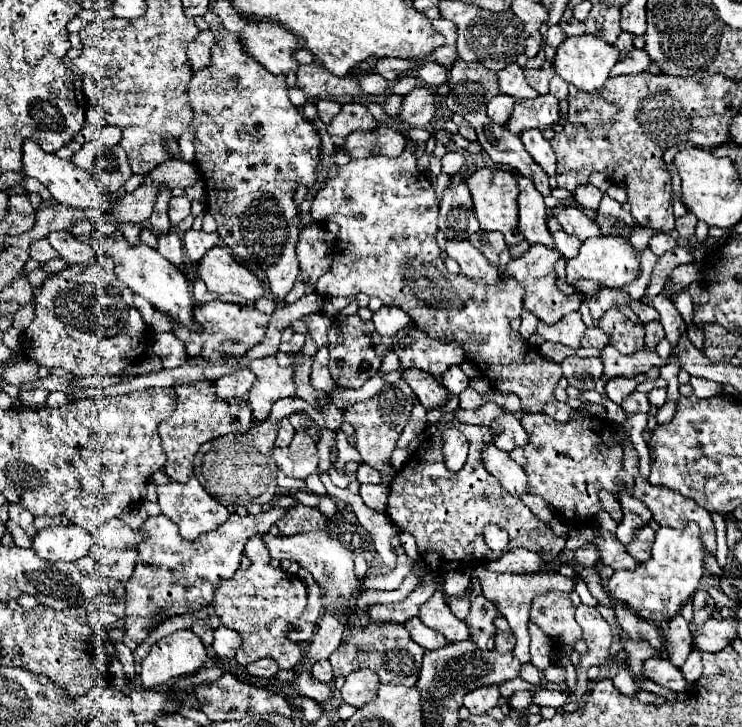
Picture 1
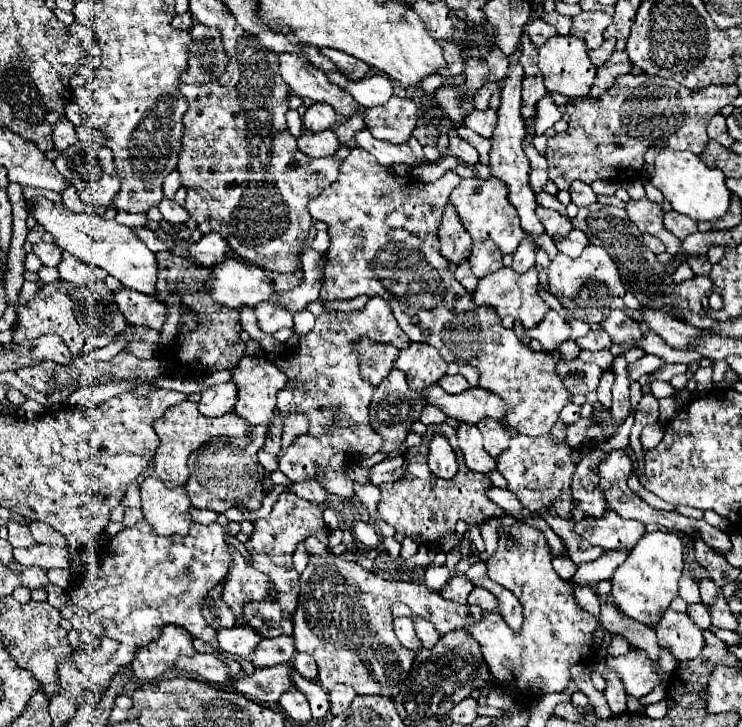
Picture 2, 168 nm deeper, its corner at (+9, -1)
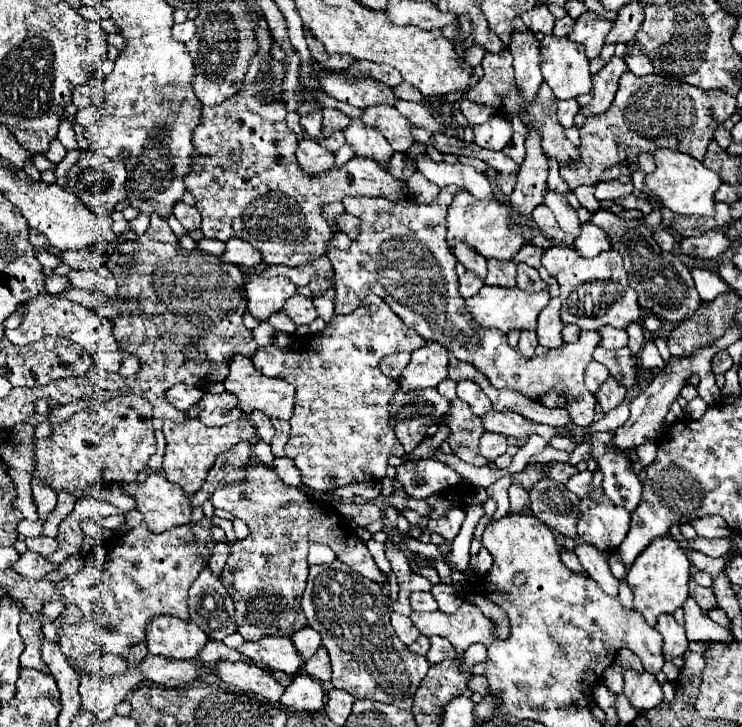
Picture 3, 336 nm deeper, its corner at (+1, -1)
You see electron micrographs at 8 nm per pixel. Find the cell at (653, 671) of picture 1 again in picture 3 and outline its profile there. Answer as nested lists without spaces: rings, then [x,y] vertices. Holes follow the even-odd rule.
[[[624,671],[624,695],[636,711],[648,711],[662,701],[662,689],[652,673]]]

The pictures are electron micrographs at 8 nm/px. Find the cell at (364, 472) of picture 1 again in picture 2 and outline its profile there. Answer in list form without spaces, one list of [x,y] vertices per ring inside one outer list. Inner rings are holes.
[[[402,455],[378,463],[376,467],[372,467],[370,483],[382,485],[382,483],[392,483],[392,481],[400,479],[400,477],[404,475],[404,465],[406,465],[406,463],[404,463],[404,457],[402,457]]]

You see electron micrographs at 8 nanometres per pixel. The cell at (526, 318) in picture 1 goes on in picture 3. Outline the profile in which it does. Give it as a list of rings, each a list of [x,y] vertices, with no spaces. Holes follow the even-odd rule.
[[[522,331],[520,333],[520,343],[518,343],[518,353],[526,355],[526,357],[534,357],[534,349],[536,349],[536,333],[534,331]]]

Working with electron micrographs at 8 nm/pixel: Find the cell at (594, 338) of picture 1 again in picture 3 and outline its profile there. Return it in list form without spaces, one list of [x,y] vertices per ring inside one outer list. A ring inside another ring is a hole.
[[[600,327],[600,335],[602,335],[602,341],[600,345],[606,347],[606,349],[620,349],[628,343],[628,333],[624,329],[616,329],[616,327]]]

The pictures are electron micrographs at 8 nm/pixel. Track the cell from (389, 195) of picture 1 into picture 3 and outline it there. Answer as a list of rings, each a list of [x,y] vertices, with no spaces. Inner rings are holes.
[[[444,187],[430,205],[418,205],[410,197],[400,201],[350,195],[344,197],[342,203],[346,211],[360,217],[362,225],[360,235],[352,241],[348,251],[334,249],[328,253],[334,267],[336,313],[354,311],[366,295],[374,293],[382,297],[390,309],[394,309],[396,315],[426,341],[440,343],[460,361],[480,369],[492,387],[510,387],[530,399],[538,399],[550,389],[560,389],[568,395],[566,409],[574,423],[580,427],[590,427],[594,423],[596,401],[584,385],[584,371],[602,339],[600,333],[582,329],[576,343],[564,343],[542,359],[526,359],[518,353],[518,349],[508,345],[506,335],[494,329],[478,327],[458,293],[458,275],[454,271],[456,257],[446,247],[446,211],[456,193],[458,187]]]

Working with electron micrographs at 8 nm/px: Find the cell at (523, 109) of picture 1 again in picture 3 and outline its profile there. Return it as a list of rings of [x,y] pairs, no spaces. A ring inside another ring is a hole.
[[[576,99],[558,101],[558,121],[560,121],[560,125],[562,127],[572,127],[578,111],[580,111],[580,105],[578,105]]]

